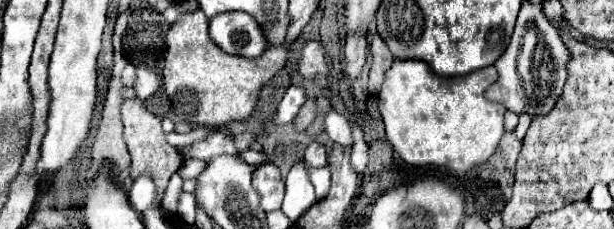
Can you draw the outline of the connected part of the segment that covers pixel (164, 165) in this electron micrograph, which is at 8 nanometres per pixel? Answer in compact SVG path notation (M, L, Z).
M139 98L126 99L121 105L121 119L123 119L123 127L125 127L125 143L129 147L131 153L131 177L139 177L143 173L151 175L157 183L157 189L165 189L169 183L169 177L181 167L183 163L183 155L179 153L179 149L171 147L165 139L163 133L163 117L153 115L147 105Z

